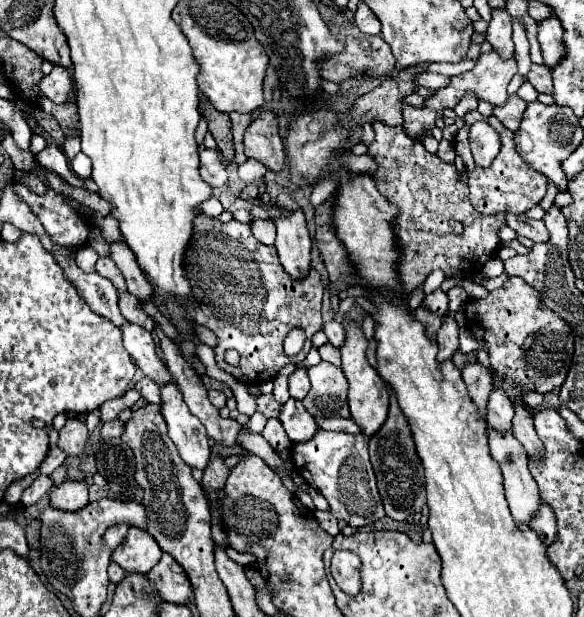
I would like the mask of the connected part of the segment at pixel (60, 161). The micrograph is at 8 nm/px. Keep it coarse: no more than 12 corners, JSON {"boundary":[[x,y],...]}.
{"boundary":[[54,143],[36,155],[38,163],[58,173],[70,185],[84,181],[68,167],[68,159]]}

